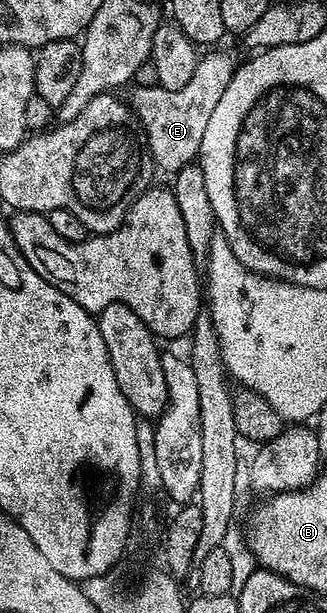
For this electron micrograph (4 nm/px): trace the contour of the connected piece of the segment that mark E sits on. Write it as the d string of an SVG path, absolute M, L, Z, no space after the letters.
M211 50L209 54L204 53L197 64L197 70L194 72L193 77L189 84L179 89L165 89L163 86L158 84L150 84L151 86L139 86L137 87L131 94L131 98L129 97L129 104L132 110L132 113L139 119L140 125L145 137L145 144L151 159L151 156L154 162L163 170L169 172L169 174L176 174L178 171L183 169L183 167L187 165L192 165L196 158L200 155L199 150L201 144L204 142L204 136L206 131L206 125L209 124L209 119L213 116L213 111L217 108L217 103L221 100L221 95L225 92L225 88L229 86L230 80L232 80L232 76L235 74L237 69L237 62L234 62L232 56L227 52L213 52L217 50Z

